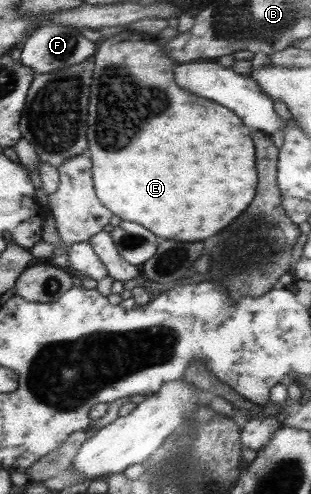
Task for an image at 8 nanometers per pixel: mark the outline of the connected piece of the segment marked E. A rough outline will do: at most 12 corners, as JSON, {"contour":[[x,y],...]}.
{"contour":[[166,45],[94,56],[100,199],[204,241],[258,195],[254,131]]}

